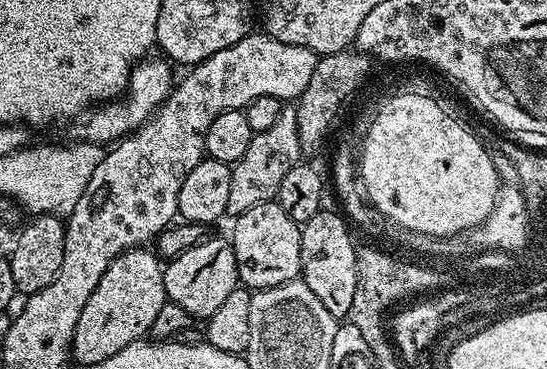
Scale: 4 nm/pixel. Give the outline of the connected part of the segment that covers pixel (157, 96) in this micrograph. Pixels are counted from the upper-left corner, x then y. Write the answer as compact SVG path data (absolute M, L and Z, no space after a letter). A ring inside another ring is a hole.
M147 57L135 65L130 72L130 83L121 97L95 106L89 112L90 124L86 127L85 142L99 145L117 143L119 139L124 139L139 127L143 127L159 105L168 98L176 82L176 75L170 72L171 64L165 58L154 58Z

